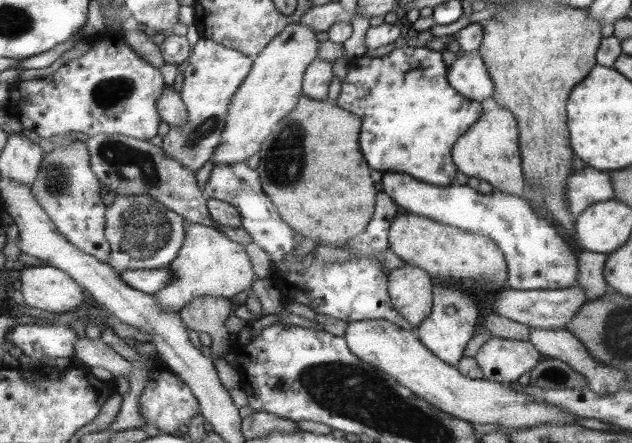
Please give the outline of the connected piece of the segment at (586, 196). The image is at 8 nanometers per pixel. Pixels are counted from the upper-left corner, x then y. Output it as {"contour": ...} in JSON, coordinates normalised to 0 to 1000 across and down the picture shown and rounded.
{"contour":[[[938,377],[907,386],[897,413],[899,458],[907,485],[915,488],[938,458],[973,449],[970,436],[975,431],[967,418],[970,409],[964,409],[964,395]]]}

